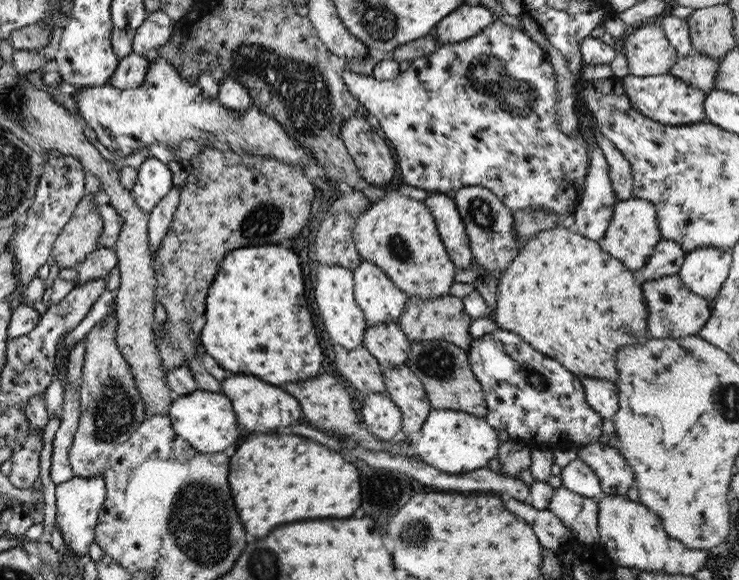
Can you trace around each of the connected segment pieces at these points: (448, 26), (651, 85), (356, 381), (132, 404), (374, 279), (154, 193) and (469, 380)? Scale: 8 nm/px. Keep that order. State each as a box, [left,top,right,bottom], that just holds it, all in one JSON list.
[[433,3,497,44],[621,74,706,126],[333,345,384,393],[68,307,145,478],[352,261,409,326],[130,157,172,214],[404,340,486,418]]

